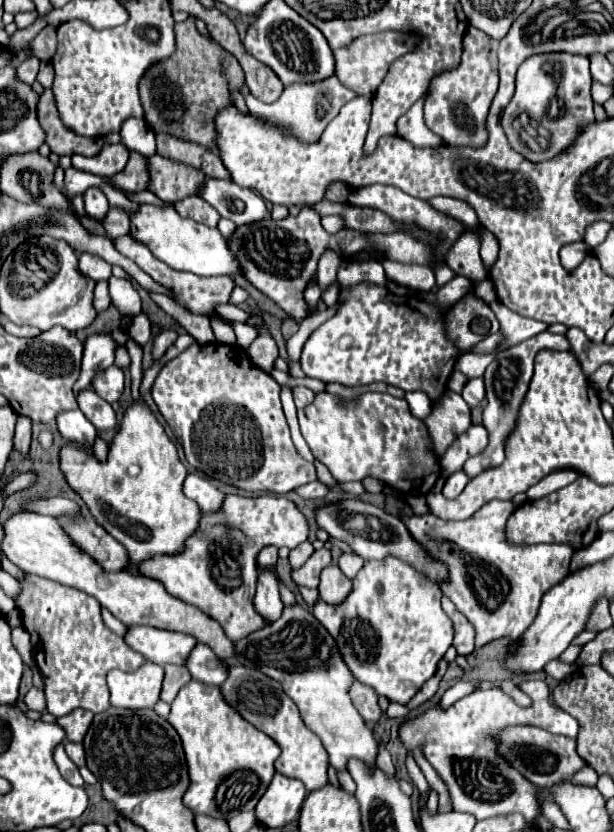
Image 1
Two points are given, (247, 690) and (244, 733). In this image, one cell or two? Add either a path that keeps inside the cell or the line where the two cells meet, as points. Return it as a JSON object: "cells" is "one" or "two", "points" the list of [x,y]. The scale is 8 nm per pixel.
{"cells":"two","points":[[220,686],[224,699],[234,708],[234,711],[239,712],[248,723],[253,724],[255,728],[265,732],[267,736],[275,740],[281,749]]}

